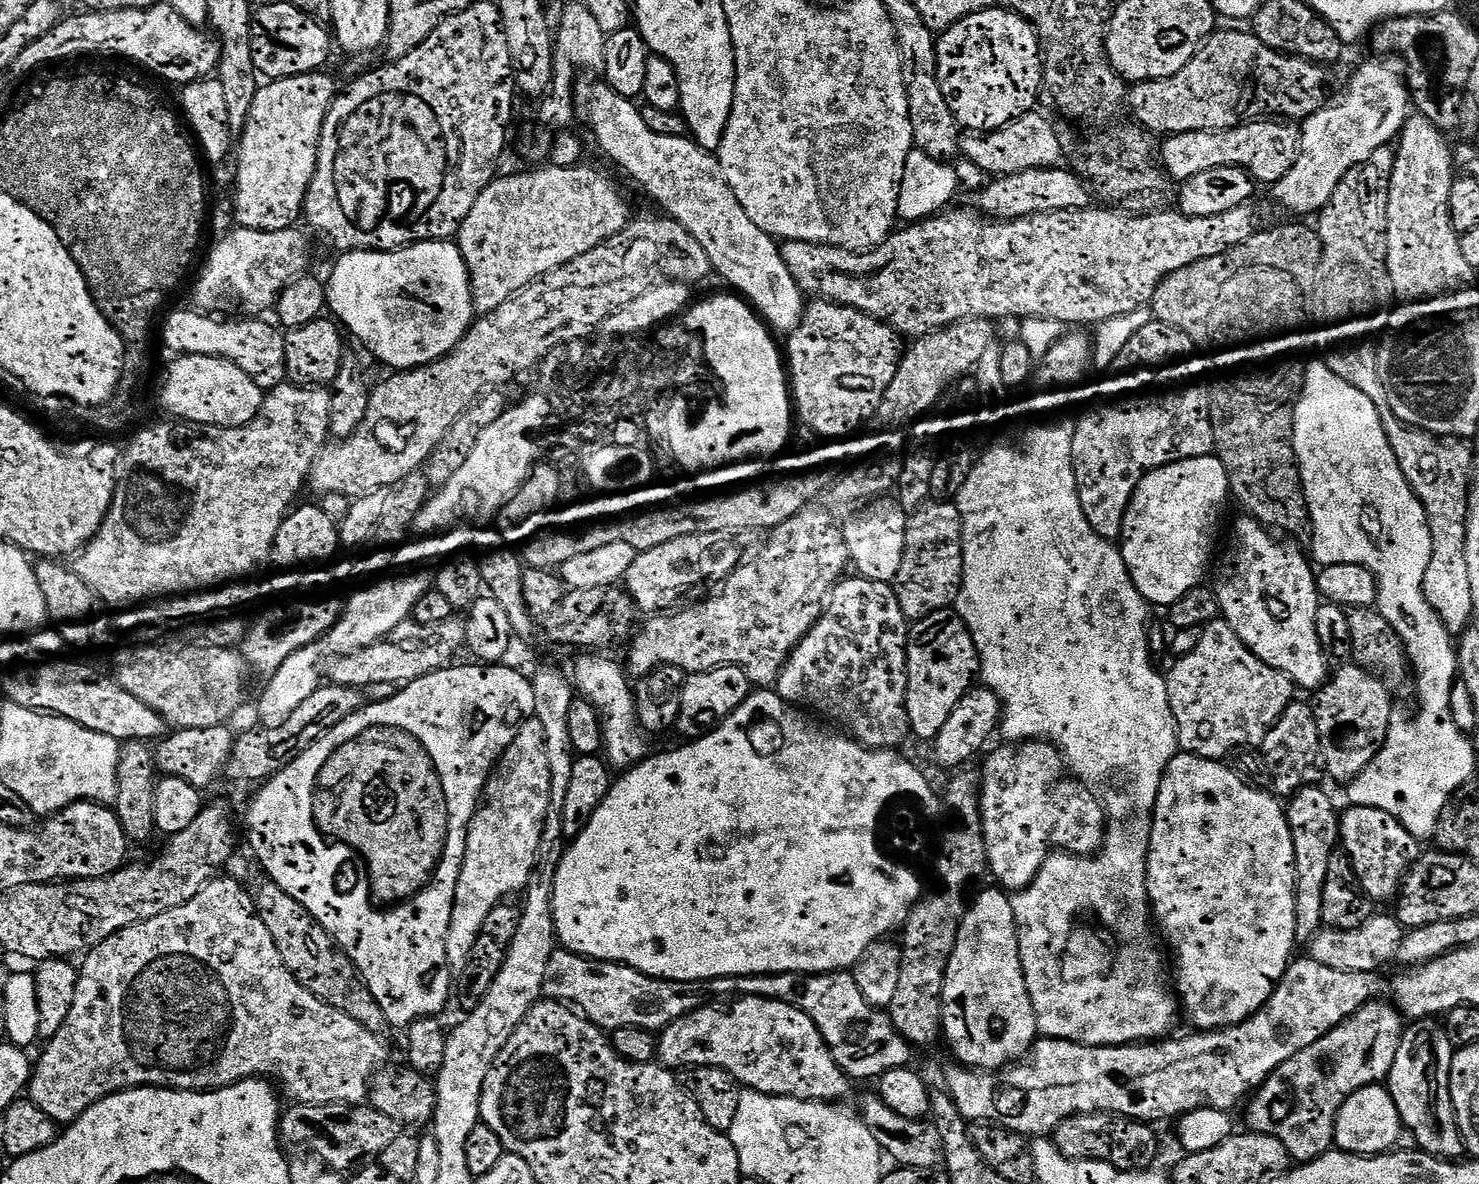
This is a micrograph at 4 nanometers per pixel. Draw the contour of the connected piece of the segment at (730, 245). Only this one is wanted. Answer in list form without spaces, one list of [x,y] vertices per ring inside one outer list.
[[[580,78],[574,84],[575,107],[579,115],[584,115],[585,122],[592,127],[597,146],[626,175],[633,176],[644,187],[645,194],[650,199],[657,200],[668,211],[665,213],[671,219],[676,220],[690,234],[694,234],[694,238],[698,238],[698,246],[702,246],[702,250],[706,250],[706,258],[710,258],[712,272],[720,275],[732,287],[729,289],[739,293],[777,333],[791,333],[804,314],[805,297],[794,282],[790,270],[786,270],[786,262],[782,262],[780,244],[773,236],[754,226],[754,222],[750,222],[750,214],[746,214],[738,198],[734,198],[734,190],[730,190],[730,182],[726,182],[726,174],[722,174],[719,155],[699,148],[695,140],[687,135],[667,136],[664,132],[655,132],[644,121],[643,114],[635,108],[637,105],[633,101],[615,92],[606,82],[596,78],[584,79],[588,80]]]

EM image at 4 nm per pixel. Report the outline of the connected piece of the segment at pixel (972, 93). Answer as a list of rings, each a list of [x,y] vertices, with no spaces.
[[[1003,6],[983,8],[981,12],[970,14],[939,33],[936,42],[936,73],[938,86],[942,86],[942,94],[961,129],[972,134],[995,132],[998,128],[1005,128],[1011,120],[1033,111],[1041,99],[1044,58],[1040,40],[1032,23],[1023,20],[1016,12],[1009,12]]]

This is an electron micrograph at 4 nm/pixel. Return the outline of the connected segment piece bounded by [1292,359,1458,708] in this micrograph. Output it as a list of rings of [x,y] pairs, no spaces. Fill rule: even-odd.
[[[1323,359],[1315,360],[1307,365],[1304,373],[1304,388],[1296,403],[1292,439],[1296,461],[1300,464],[1304,493],[1308,499],[1308,514],[1312,517],[1311,559],[1320,566],[1357,564],[1366,566],[1375,573],[1380,582],[1378,610],[1404,639],[1414,672],[1424,672],[1424,676],[1414,676],[1415,695],[1423,694],[1424,704],[1428,704],[1428,708],[1436,708],[1436,704],[1444,708],[1444,704],[1450,704],[1452,685],[1456,683],[1458,676],[1455,671],[1444,672],[1446,629],[1424,593],[1424,579],[1432,557],[1432,539],[1426,510],[1402,474],[1400,459],[1392,449],[1392,443],[1388,441],[1388,430],[1374,402],[1366,398],[1362,390],[1350,386],[1350,382],[1338,378],[1338,374],[1334,374],[1334,370],[1330,370]]]

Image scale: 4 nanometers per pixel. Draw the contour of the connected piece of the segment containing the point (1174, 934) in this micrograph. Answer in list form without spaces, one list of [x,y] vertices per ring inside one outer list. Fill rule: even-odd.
[[[1181,751],[1181,752],[1180,752],[1180,753],[1179,753],[1179,754],[1178,754],[1178,755],[1177,755],[1177,756],[1175,756],[1175,758],[1173,758],[1173,760],[1172,760],[1172,761],[1171,761],[1171,762],[1170,762],[1170,763],[1168,763],[1168,769],[1166,769],[1166,770],[1165,770],[1165,772],[1164,772],[1164,775],[1163,775],[1163,776],[1161,776],[1161,777],[1160,777],[1160,789],[1159,789],[1159,790],[1158,790],[1158,798],[1157,798],[1157,799],[1156,799],[1156,807],[1155,807],[1155,808],[1153,808],[1153,809],[1151,809],[1151,812],[1150,812],[1150,821],[1151,821],[1151,820],[1152,820],[1152,824],[1151,824],[1151,823],[1150,823],[1150,831],[1149,831],[1149,833],[1148,833],[1148,903],[1149,903],[1149,905],[1150,905],[1150,907],[1151,907],[1151,909],[1152,909],[1152,914],[1153,914],[1153,917],[1154,917],[1154,920],[1155,920],[1155,923],[1156,923],[1156,924],[1157,924],[1157,925],[1158,925],[1158,928],[1159,928],[1159,931],[1160,931],[1160,932],[1161,932],[1161,933],[1162,933],[1162,936],[1163,936],[1163,939],[1164,939],[1164,940],[1165,940],[1165,941],[1166,941],[1166,944],[1167,944],[1167,940],[1166,940],[1166,939],[1168,939],[1168,944],[1169,944],[1169,945],[1168,945],[1168,944],[1167,944],[1167,947],[1168,947],[1168,948],[1169,948],[1169,949],[1170,949],[1170,952],[1171,952],[1171,948],[1170,948],[1170,947],[1172,947],[1172,952],[1173,952],[1173,954],[1174,954],[1174,955],[1176,955],[1176,972],[1175,972],[1175,968],[1174,968],[1174,992],[1175,992],[1175,995],[1176,995],[1176,996],[1177,996],[1177,997],[1178,997],[1178,1000],[1179,1000],[1179,1003],[1180,1003],[1180,1004],[1181,1004],[1181,1005],[1182,1005],[1182,1012],[1183,1012],[1183,1015],[1184,1015],[1184,1012],[1185,1012],[1185,1014],[1186,1014],[1186,1015],[1188,1015],[1188,1020],[1189,1020],[1189,1022],[1190,1022],[1190,1023],[1192,1023],[1192,1024],[1193,1024],[1193,1025],[1192,1025],[1192,1026],[1191,1026],[1191,1027],[1192,1027],[1192,1028],[1193,1028],[1193,1029],[1196,1029],[1196,1030],[1215,1030],[1215,1029],[1217,1029],[1217,1028],[1229,1028],[1229,1027],[1230,1027],[1230,1026],[1234,1026],[1234,1025],[1235,1025],[1235,1024],[1241,1024],[1241,1023],[1242,1023],[1242,1022],[1243,1022],[1243,1021],[1244,1021],[1244,1020],[1245,1020],[1245,1019],[1246,1019],[1246,1018],[1250,1018],[1250,1017],[1251,1017],[1251,1016],[1253,1016],[1253,1015],[1254,1015],[1254,1013],[1256,1013],[1256,1012],[1257,1012],[1257,1010],[1258,1010],[1258,1009],[1259,1009],[1259,1008],[1261,1008],[1261,1007],[1262,1007],[1262,1006],[1263,1006],[1263,1005],[1264,1005],[1264,1004],[1266,1004],[1266,1003],[1267,1003],[1267,1002],[1268,1002],[1268,999],[1270,999],[1270,997],[1272,997],[1272,992],[1273,992],[1273,991],[1274,991],[1274,990],[1275,990],[1275,989],[1276,989],[1276,985],[1277,985],[1277,984],[1279,984],[1279,983],[1280,983],[1280,980],[1281,980],[1281,978],[1282,978],[1282,977],[1284,977],[1284,971],[1286,971],[1286,970],[1287,970],[1287,968],[1288,968],[1288,965],[1289,965],[1289,963],[1290,963],[1290,961],[1291,961],[1291,960],[1292,960],[1292,959],[1293,959],[1293,956],[1294,956],[1294,953],[1292,953],[1292,947],[1294,947],[1294,946],[1296,946],[1296,947],[1297,947],[1297,944],[1298,944],[1298,941],[1297,941],[1297,938],[1296,938],[1296,859],[1295,859],[1295,858],[1294,858],[1294,842],[1293,842],[1293,841],[1292,841],[1292,831],[1291,831],[1291,830],[1290,830],[1290,826],[1289,826],[1289,825],[1288,825],[1288,818],[1287,818],[1287,815],[1286,815],[1286,808],[1285,808],[1285,805],[1284,805],[1284,804],[1283,804],[1283,803],[1281,803],[1281,804],[1279,804],[1279,802],[1278,802],[1278,801],[1276,801],[1276,800],[1275,800],[1275,798],[1276,798],[1276,799],[1277,799],[1277,797],[1276,797],[1276,796],[1275,796],[1275,795],[1273,795],[1273,793],[1272,793],[1272,792],[1271,792],[1271,791],[1268,791],[1268,792],[1269,792],[1269,793],[1268,793],[1268,792],[1263,792],[1263,790],[1262,790],[1262,789],[1260,789],[1260,788],[1251,788],[1251,786],[1250,786],[1250,785],[1248,785],[1248,784],[1247,784],[1247,782],[1246,782],[1246,781],[1244,781],[1244,780],[1243,780],[1243,778],[1242,778],[1242,777],[1240,777],[1240,776],[1239,776],[1239,774],[1238,774],[1238,773],[1236,773],[1236,772],[1231,772],[1231,770],[1230,770],[1230,769],[1228,769],[1228,768],[1227,768],[1227,766],[1226,766],[1226,765],[1227,765],[1227,763],[1224,763],[1224,762],[1221,762],[1221,761],[1218,761],[1218,760],[1208,760],[1208,759],[1206,759],[1206,758],[1205,758],[1205,757],[1204,757],[1204,756],[1194,756],[1194,755],[1192,755],[1192,753],[1191,753],[1191,752],[1186,752],[1186,751]]]

